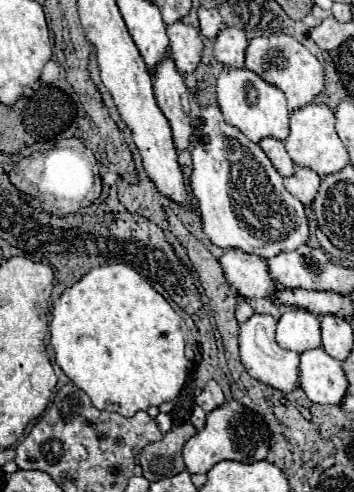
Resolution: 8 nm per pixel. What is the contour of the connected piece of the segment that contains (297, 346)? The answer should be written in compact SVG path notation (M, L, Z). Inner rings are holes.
M288 310L282 314L276 326L276 342L294 352L306 352L318 348L320 340L320 320L308 310Z

